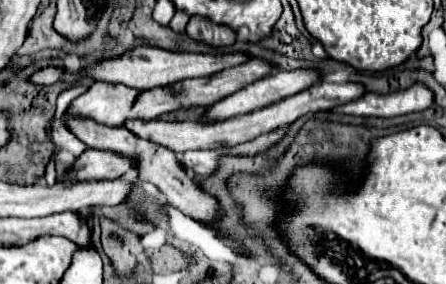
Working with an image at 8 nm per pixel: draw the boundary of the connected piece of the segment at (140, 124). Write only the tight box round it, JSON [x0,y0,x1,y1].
[124,82,364,154]

